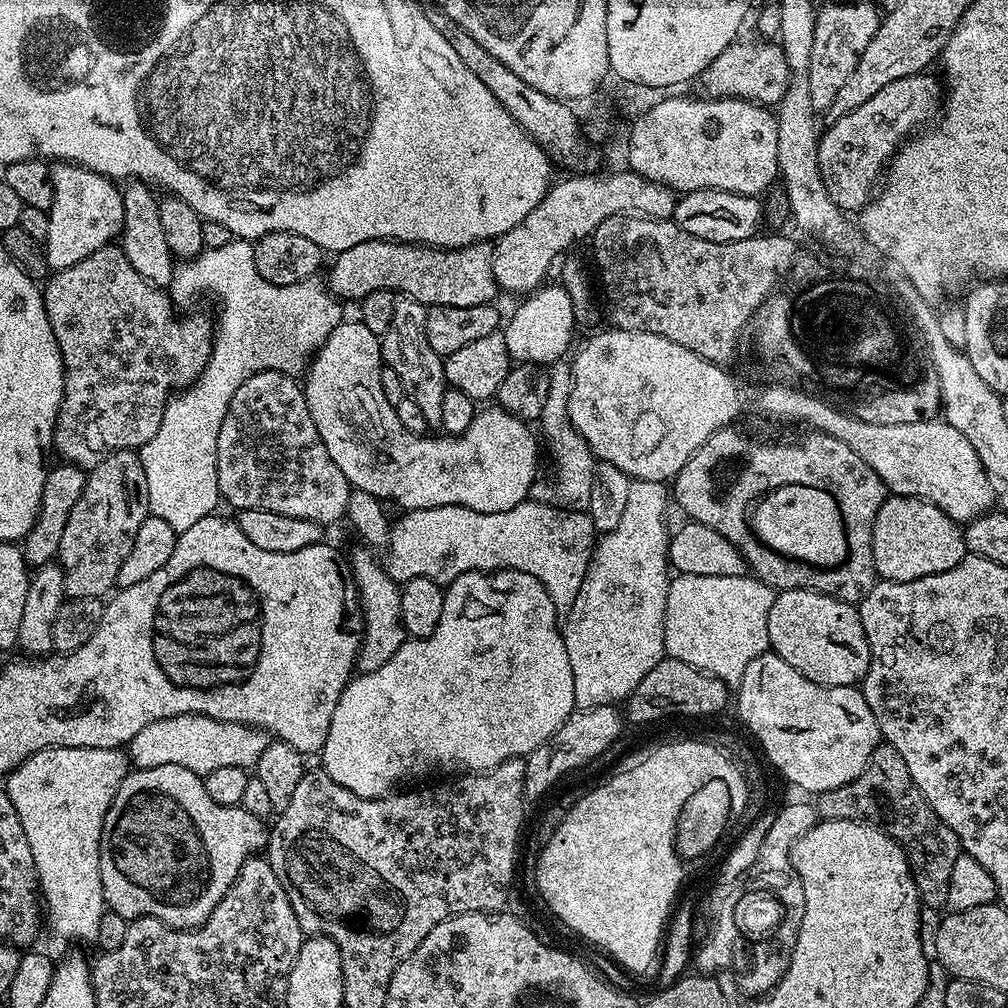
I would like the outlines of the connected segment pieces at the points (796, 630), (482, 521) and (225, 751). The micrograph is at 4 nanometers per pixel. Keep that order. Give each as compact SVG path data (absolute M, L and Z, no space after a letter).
M785 588L777 595L776 601L770 606L768 647L786 662L790 662L794 670L810 678L810 682L818 682L831 688L851 688L859 685L872 661L870 642L866 638L866 630L862 630L859 607L816 592L812 588Z
M529 498L514 506L514 510L498 514L451 504L401 515L404 517L390 528L393 560L392 565L387 565L387 572L397 582L425 576L446 586L466 572L491 574L497 570L515 570L536 576L546 586L554 602L556 619L562 622L570 614L578 590L582 590L598 533L587 511L570 512L551 503L535 504L534 500Z
M166 716L158 722L150 722L146 730L135 733L126 752L136 768L173 764L186 766L186 770L191 772L207 774L210 770L222 770L222 766L255 769L269 742L269 733L256 726L232 724L215 716Z

